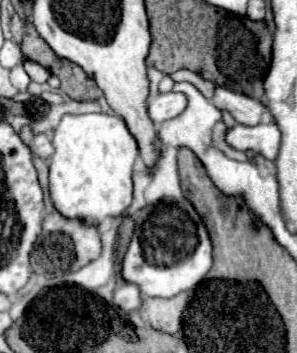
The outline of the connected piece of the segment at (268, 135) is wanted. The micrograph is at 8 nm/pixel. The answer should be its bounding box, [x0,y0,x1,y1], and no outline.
[227,123,281,161]

